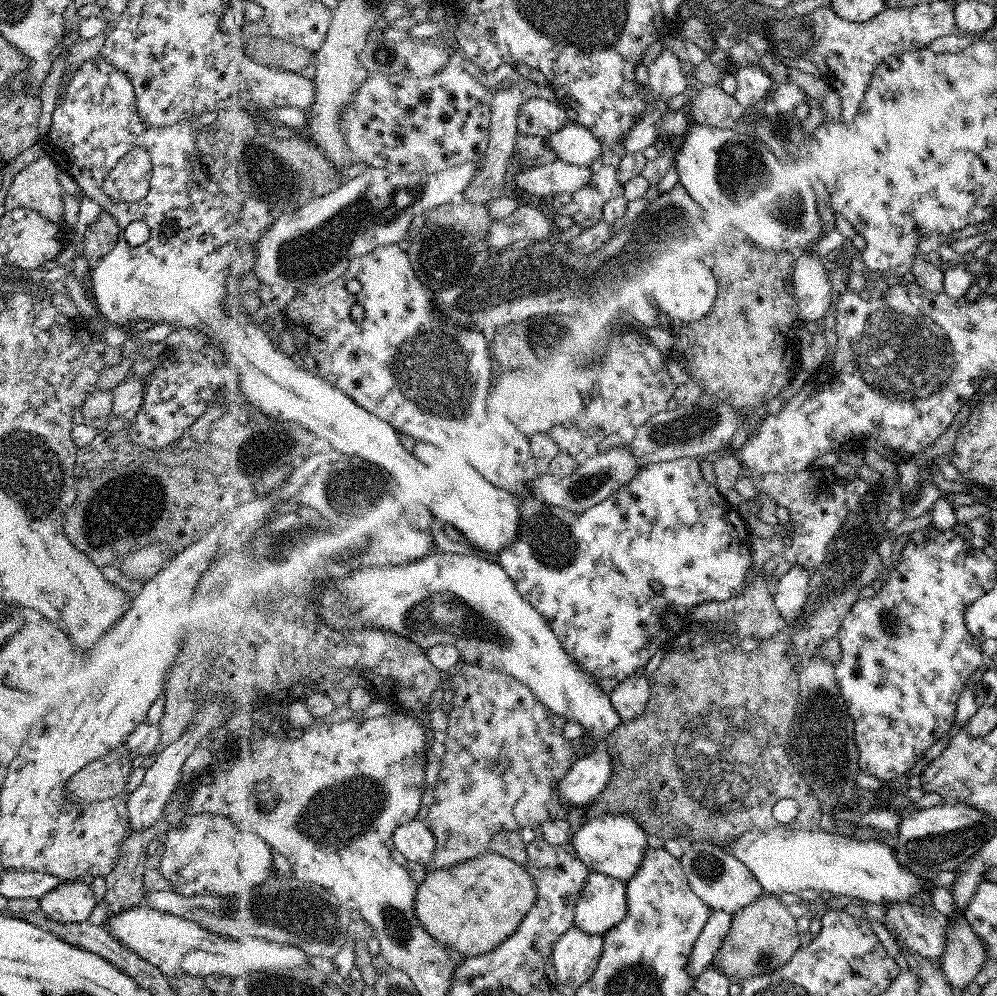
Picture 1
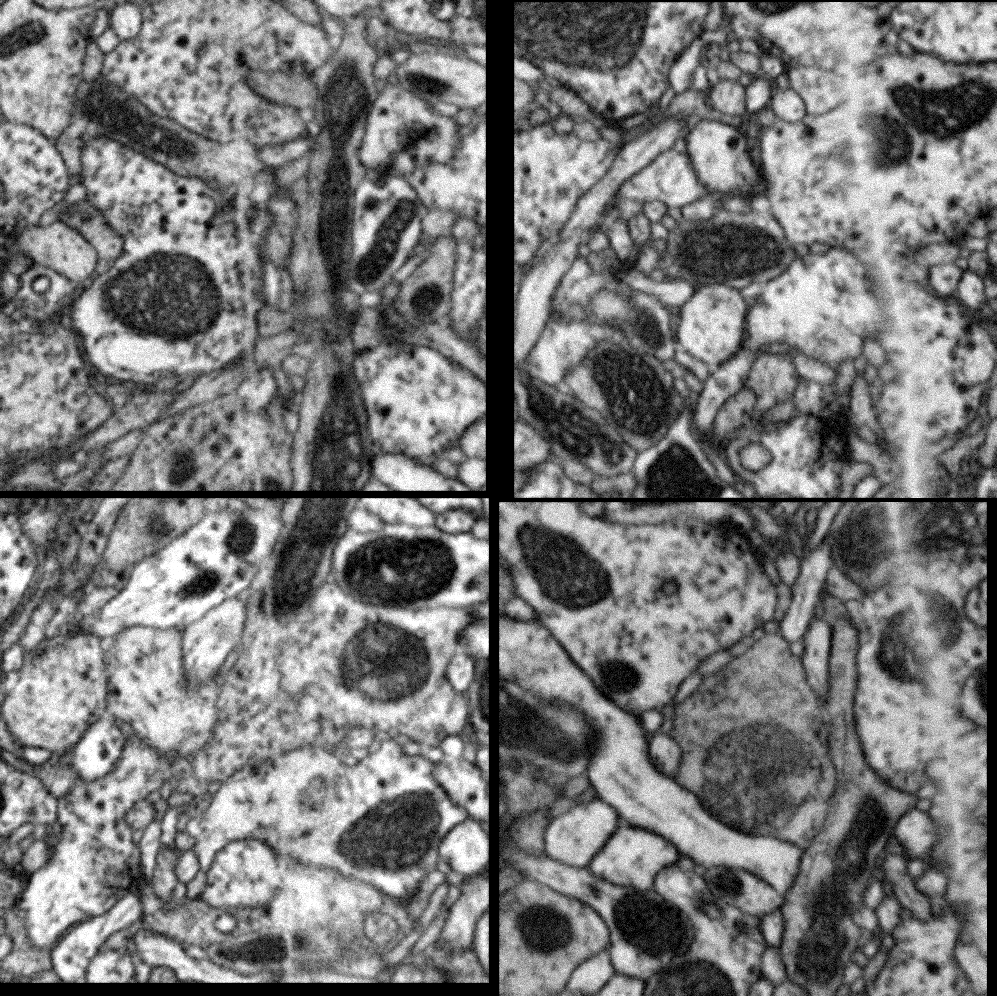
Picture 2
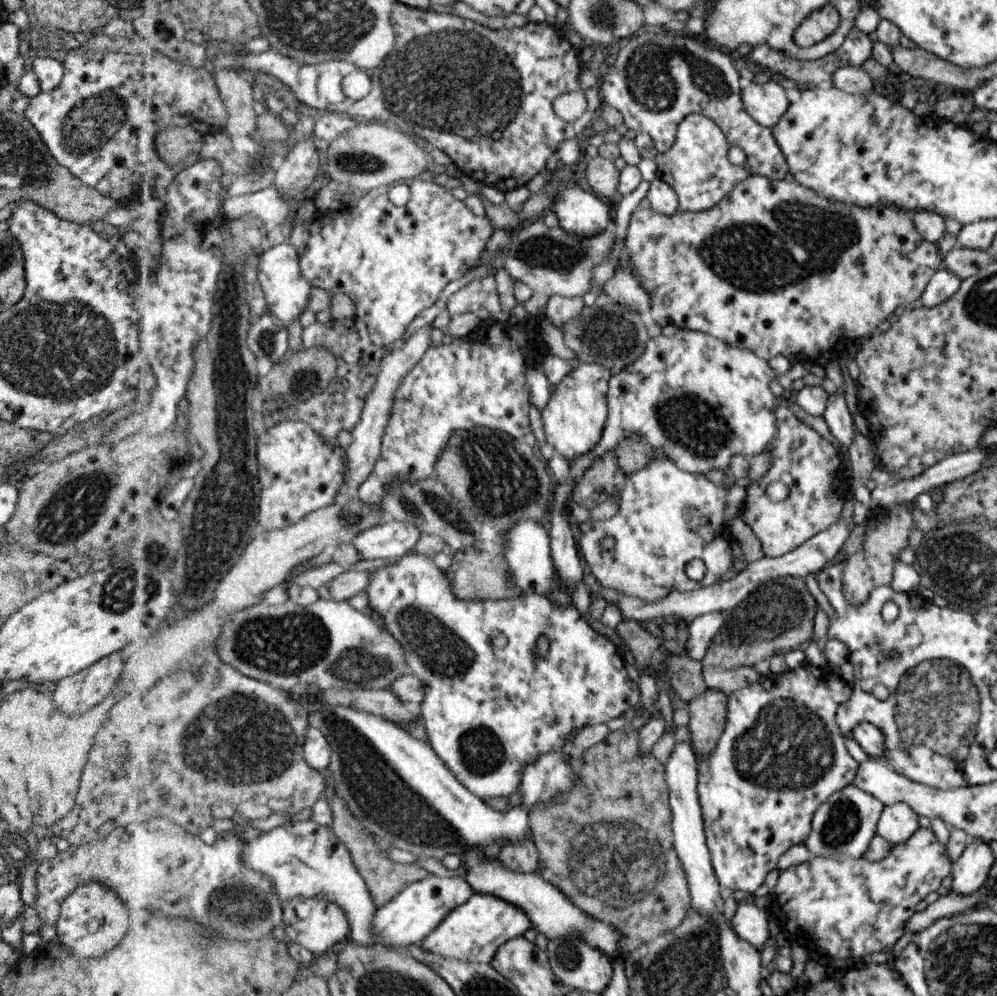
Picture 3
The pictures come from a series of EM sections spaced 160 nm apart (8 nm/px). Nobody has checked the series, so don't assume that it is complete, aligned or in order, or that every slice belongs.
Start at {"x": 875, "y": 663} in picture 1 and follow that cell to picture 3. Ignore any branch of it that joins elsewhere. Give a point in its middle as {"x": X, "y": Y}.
{"x": 782, "y": 757}

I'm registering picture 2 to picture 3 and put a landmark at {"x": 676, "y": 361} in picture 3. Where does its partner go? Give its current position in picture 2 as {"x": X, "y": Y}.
{"x": 806, "y": 270}

